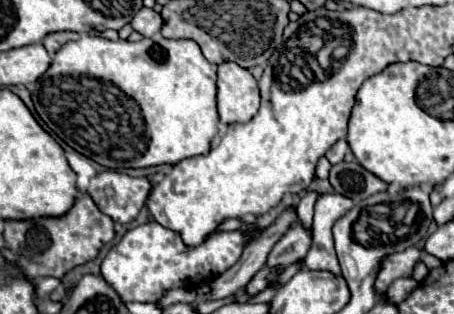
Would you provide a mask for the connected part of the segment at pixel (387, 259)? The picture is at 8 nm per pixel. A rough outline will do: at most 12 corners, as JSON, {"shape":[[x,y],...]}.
{"shape":[[416,248],[388,254],[374,282],[376,294],[402,276],[410,276],[420,260]]}

